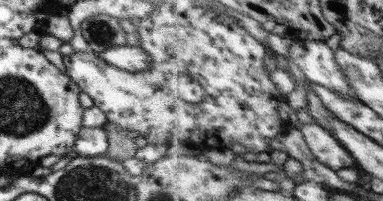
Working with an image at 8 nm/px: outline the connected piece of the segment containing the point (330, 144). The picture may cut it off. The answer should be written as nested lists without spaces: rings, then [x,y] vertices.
[[[317,121],[302,124],[300,131],[321,163],[337,171],[358,166],[358,161],[352,152],[342,144],[334,133],[330,133]]]

